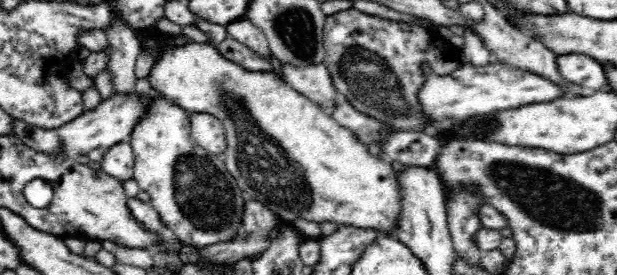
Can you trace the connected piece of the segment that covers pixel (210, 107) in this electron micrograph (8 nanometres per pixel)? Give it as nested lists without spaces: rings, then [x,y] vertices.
[[[155,31],[142,34],[142,49],[154,54],[148,80],[167,102],[190,113],[212,114],[221,121],[226,134],[223,161],[230,176],[243,190],[245,200],[259,200],[263,206],[273,210],[280,221],[291,225],[295,218],[305,218],[309,222],[335,222],[378,232],[395,231],[401,214],[397,171],[379,155],[371,153],[369,146],[361,142],[353,131],[337,124],[328,110],[293,89],[283,81],[281,74],[245,70],[223,57],[213,43],[192,41],[184,46],[170,46],[170,41],[172,37]]]

